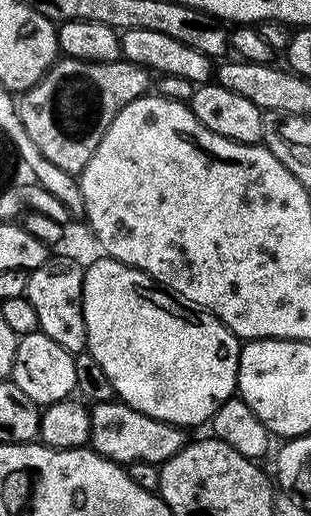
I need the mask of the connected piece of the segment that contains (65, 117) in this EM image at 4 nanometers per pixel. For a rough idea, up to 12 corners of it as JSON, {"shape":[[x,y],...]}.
{"shape":[[65,56],[25,91],[20,120],[77,175],[108,124],[151,89],[128,61]]}

